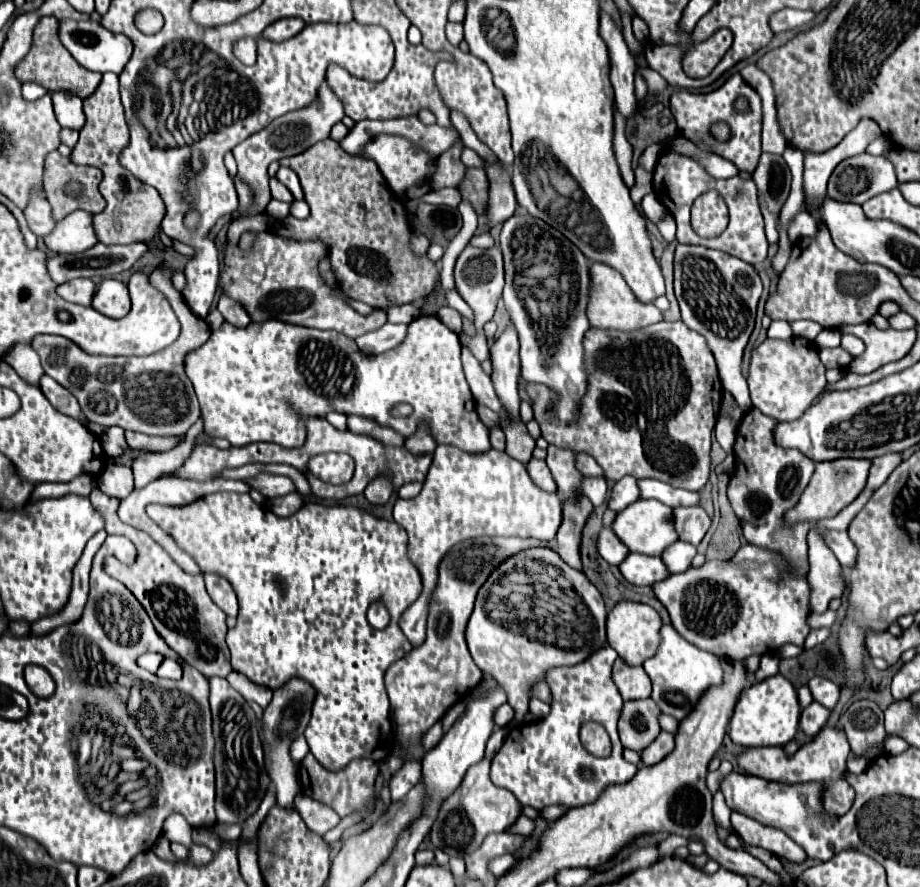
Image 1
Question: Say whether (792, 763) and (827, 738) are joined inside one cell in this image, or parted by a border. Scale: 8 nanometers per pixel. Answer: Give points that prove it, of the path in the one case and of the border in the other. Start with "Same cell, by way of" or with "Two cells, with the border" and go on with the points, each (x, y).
Same cell, by way of (803, 753)

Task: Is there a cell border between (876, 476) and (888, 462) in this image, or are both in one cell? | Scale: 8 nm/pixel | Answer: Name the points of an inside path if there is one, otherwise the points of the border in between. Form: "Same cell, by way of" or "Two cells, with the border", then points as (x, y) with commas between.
Same cell, by way of (884, 470)

